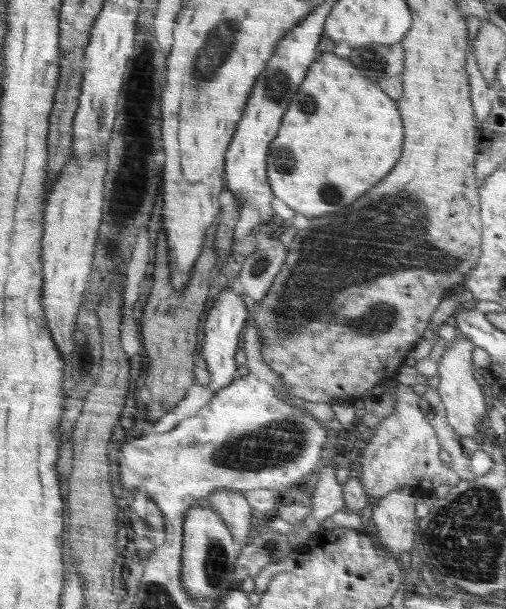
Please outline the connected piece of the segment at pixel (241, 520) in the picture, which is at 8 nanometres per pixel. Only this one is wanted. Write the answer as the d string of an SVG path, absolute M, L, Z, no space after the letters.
M218 489L206 499L223 517L235 539L249 542L251 513L255 513L244 496L236 489Z

